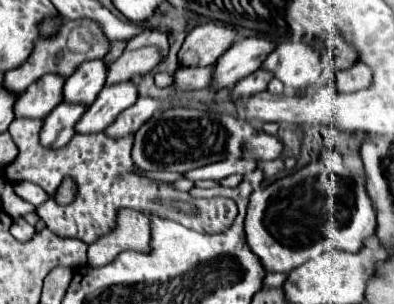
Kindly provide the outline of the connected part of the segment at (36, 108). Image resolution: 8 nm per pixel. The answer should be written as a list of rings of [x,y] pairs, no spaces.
[[[44,75],[32,83],[16,101],[16,117],[42,119],[62,103],[62,87],[66,77]]]

